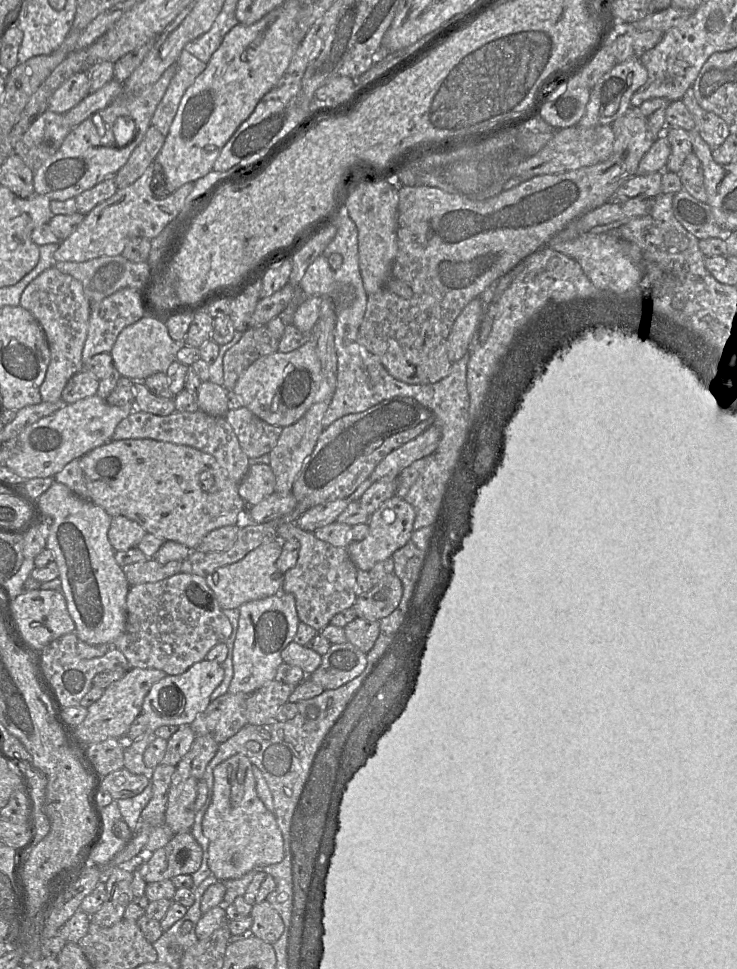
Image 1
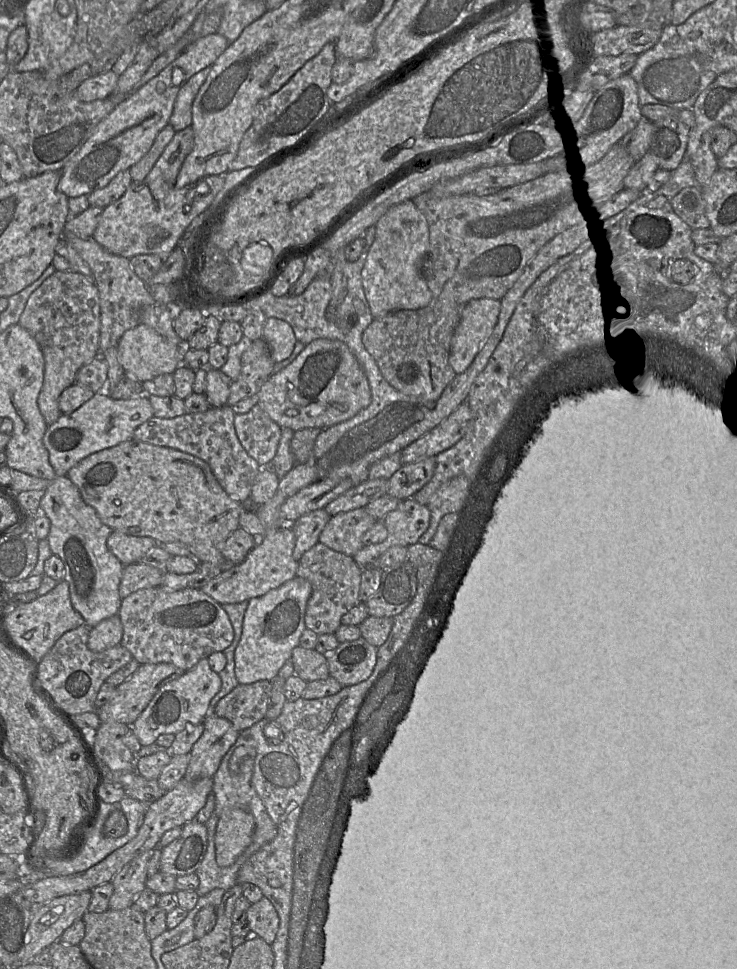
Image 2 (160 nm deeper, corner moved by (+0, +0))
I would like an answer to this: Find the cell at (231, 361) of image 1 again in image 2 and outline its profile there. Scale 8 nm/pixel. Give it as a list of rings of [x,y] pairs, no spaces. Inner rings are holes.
[[[263,339],[252,341],[241,357],[241,373],[230,388],[227,405],[232,407],[242,399],[256,396],[273,372],[275,361],[271,350]]]

